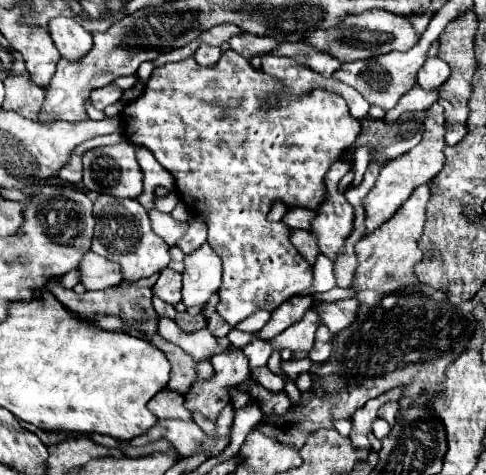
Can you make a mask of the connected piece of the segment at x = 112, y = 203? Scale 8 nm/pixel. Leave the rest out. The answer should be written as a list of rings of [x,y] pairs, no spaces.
[[[99,196],[93,204],[93,216],[95,216],[95,236],[91,250],[95,254],[101,254],[123,268],[123,278],[129,282],[149,278],[169,264],[169,246],[163,238],[159,238],[153,228],[151,220],[145,212],[145,208],[131,198],[119,200],[113,196]]]

